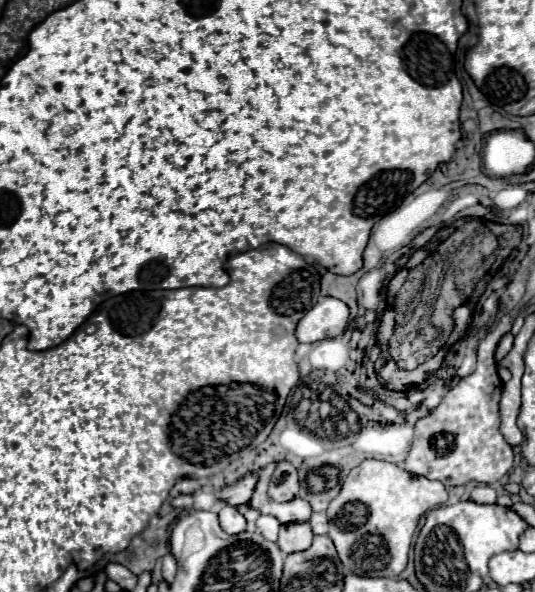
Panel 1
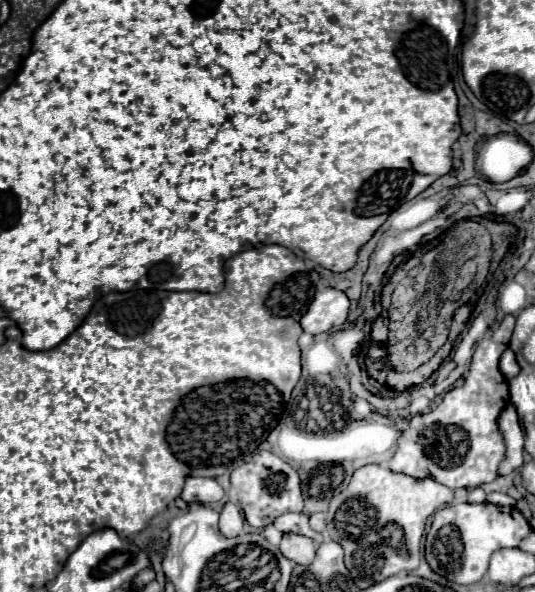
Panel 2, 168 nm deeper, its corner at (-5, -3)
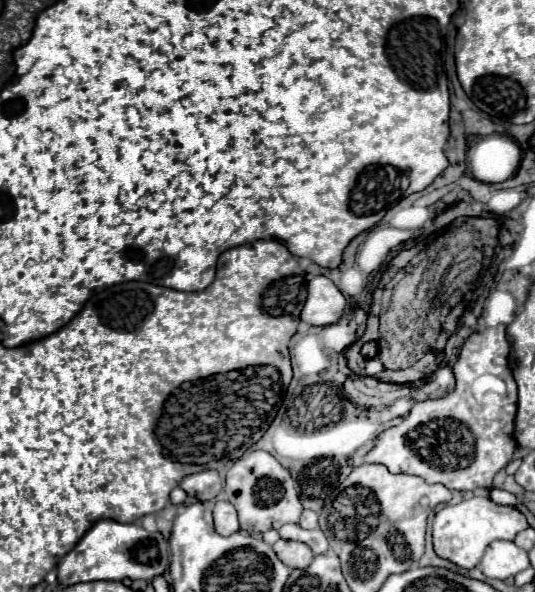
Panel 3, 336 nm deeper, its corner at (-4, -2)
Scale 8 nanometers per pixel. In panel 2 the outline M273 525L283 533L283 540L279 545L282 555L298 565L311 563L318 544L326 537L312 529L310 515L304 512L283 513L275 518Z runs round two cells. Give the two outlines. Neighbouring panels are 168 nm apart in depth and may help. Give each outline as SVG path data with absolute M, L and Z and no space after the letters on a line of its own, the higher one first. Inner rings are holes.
M288 512L279 515L273 521L273 525L278 531L283 534L298 533L298 535L306 535L316 541L316 544L320 544L324 541L326 535L319 534L310 526L310 515L304 512Z
M298 533L283 534L282 539L279 546L284 557L298 565L307 565L312 562L318 547L315 540Z

